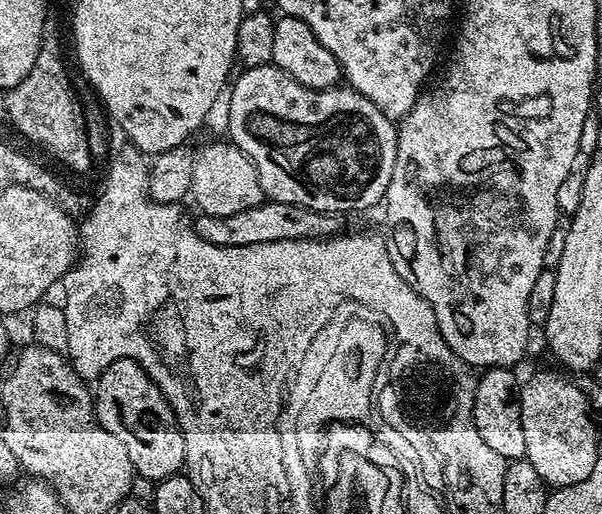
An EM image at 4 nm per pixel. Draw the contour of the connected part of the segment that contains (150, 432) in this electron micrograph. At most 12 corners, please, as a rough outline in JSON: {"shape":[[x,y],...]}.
{"shape":[[120,358],[93,389],[100,426],[137,475],[167,480],[186,467],[168,398]]}

